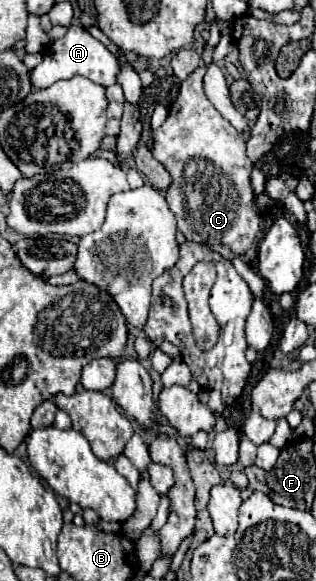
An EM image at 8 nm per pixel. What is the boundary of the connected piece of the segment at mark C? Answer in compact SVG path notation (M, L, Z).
M198 67L182 81L168 119L152 131L152 155L172 175L172 185L164 191L178 231L188 241L202 245L226 245L234 255L246 253L258 233L260 217L252 209L254 191L250 185L252 161L246 155L244 135L238 133L210 103L204 93L206 67Z

